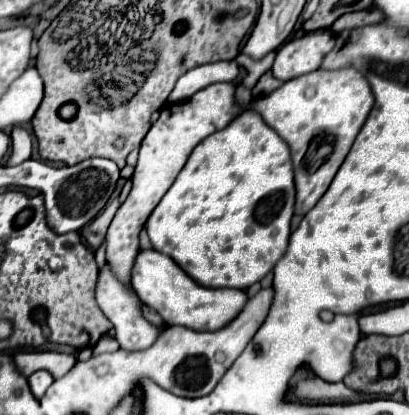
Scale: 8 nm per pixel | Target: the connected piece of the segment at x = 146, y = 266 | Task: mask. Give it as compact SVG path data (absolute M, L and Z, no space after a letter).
M154 249L140 251L132 269L132 287L140 301L160 313L168 325L184 325L194 331L216 331L228 325L240 309L244 309L248 295L240 289L206 289L192 281L168 255Z

